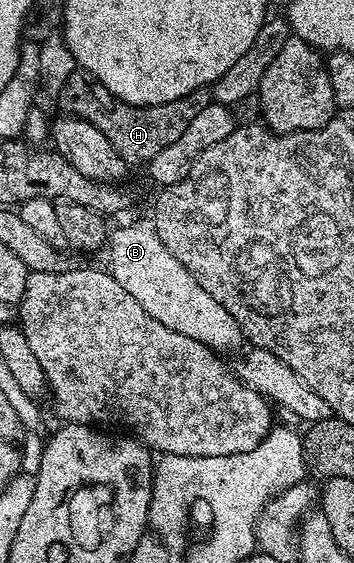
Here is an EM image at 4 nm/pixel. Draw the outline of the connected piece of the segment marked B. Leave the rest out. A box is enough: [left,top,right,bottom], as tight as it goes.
[107,222,243,352]

